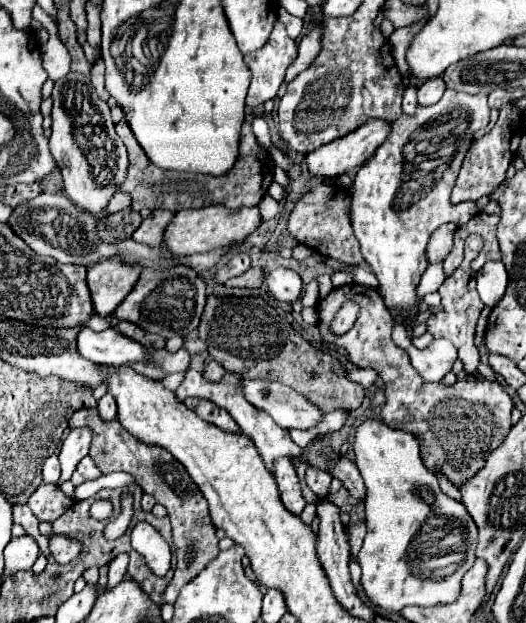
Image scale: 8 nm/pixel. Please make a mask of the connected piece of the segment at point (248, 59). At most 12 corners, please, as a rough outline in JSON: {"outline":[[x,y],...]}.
{"outline":[[276,22],[270,40],[244,56],[248,108],[276,98],[296,42]]}

